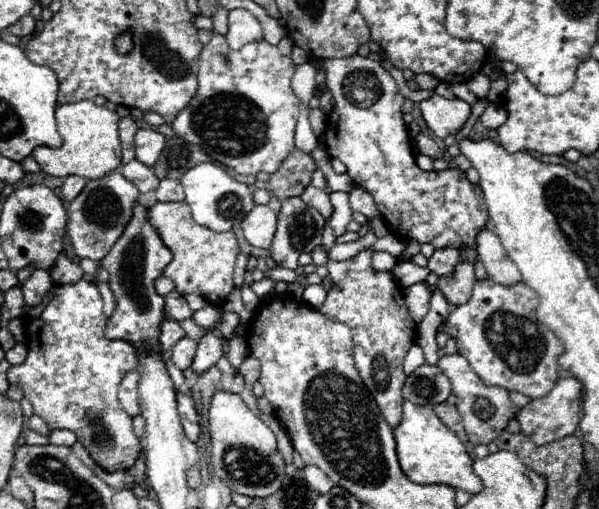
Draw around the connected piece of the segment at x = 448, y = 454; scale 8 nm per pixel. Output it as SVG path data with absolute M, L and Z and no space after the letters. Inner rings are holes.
M404 401L402 421L392 429L396 439L396 453L404 475L420 485L426 483L444 483L454 489L462 489L468 493L480 491L482 483L480 477L472 471L474 459L466 453L464 443L436 417L432 407L428 405L414 405Z

